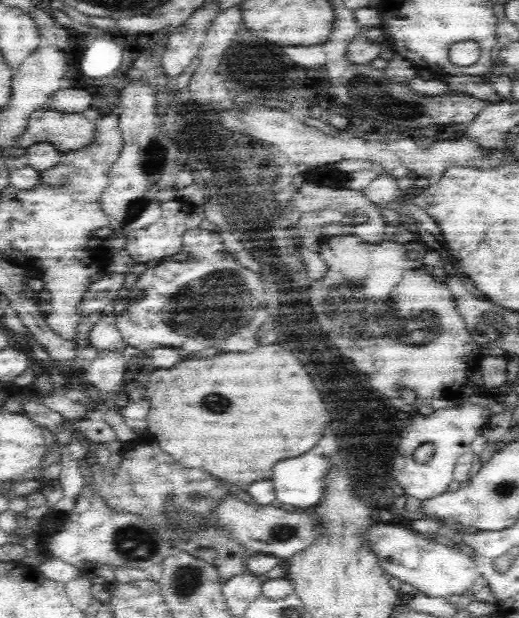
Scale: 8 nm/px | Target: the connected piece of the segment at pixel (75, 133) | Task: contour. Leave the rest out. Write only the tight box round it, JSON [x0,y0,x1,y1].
[17,108,95,153]

